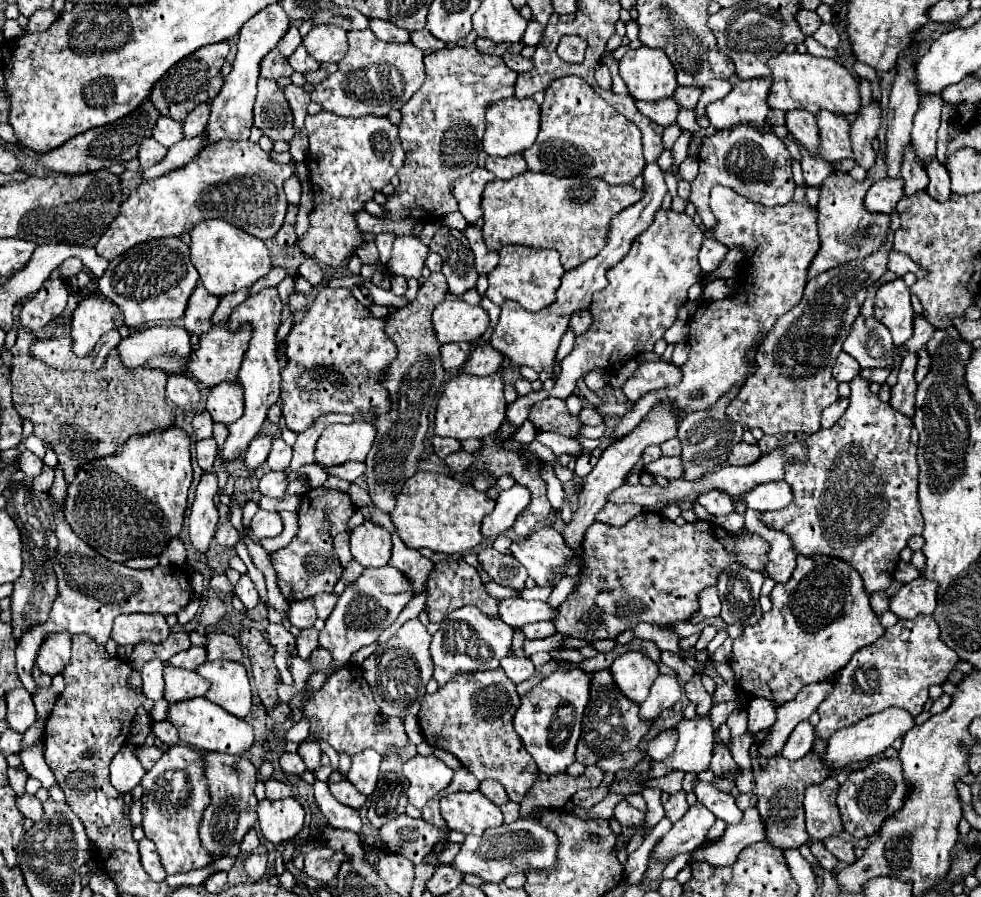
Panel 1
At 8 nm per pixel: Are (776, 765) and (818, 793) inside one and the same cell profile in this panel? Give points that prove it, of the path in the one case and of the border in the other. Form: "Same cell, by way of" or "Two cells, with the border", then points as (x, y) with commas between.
Two cells, with the border (811, 840), (806, 829), (804, 817), (803, 800), (805, 790), (808, 788), (808, 785), (826, 780), (832, 773)

